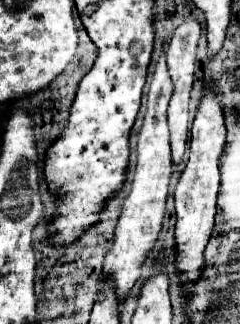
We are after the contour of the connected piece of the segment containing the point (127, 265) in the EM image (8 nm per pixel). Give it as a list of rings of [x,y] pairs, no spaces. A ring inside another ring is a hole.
[[[165,36],[161,56],[157,60],[149,96],[147,96],[147,112],[143,126],[139,130],[137,140],[137,166],[135,176],[131,182],[131,190],[123,200],[123,212],[119,216],[119,224],[115,230],[115,242],[105,256],[103,274],[115,276],[115,290],[119,294],[119,302],[123,302],[131,290],[131,286],[139,280],[139,266],[143,264],[147,252],[153,248],[157,234],[161,230],[163,214],[165,214],[165,200],[167,200],[167,186],[173,172],[171,160],[171,146],[169,146],[169,126],[167,126],[167,104],[173,94],[173,80],[169,76],[165,54],[169,48],[169,36]]]

